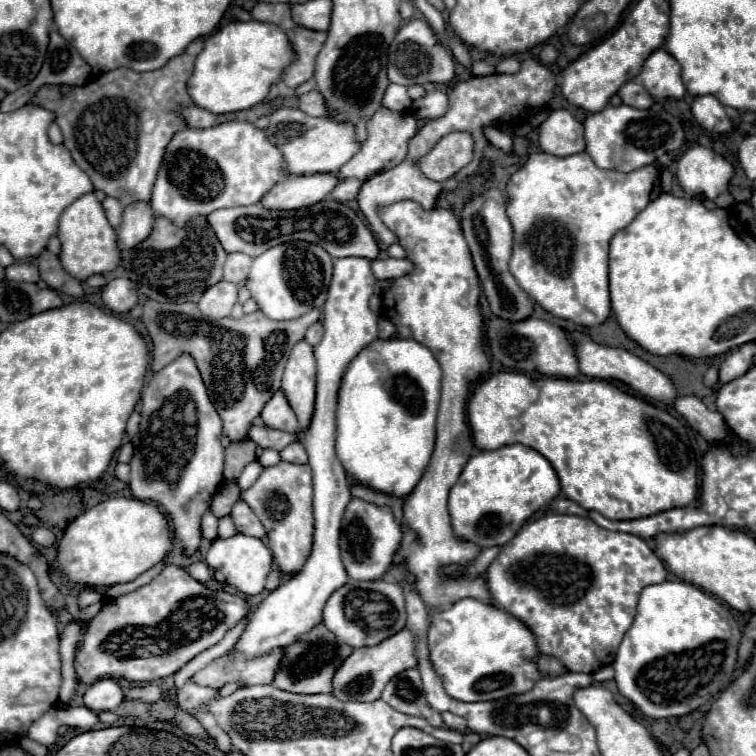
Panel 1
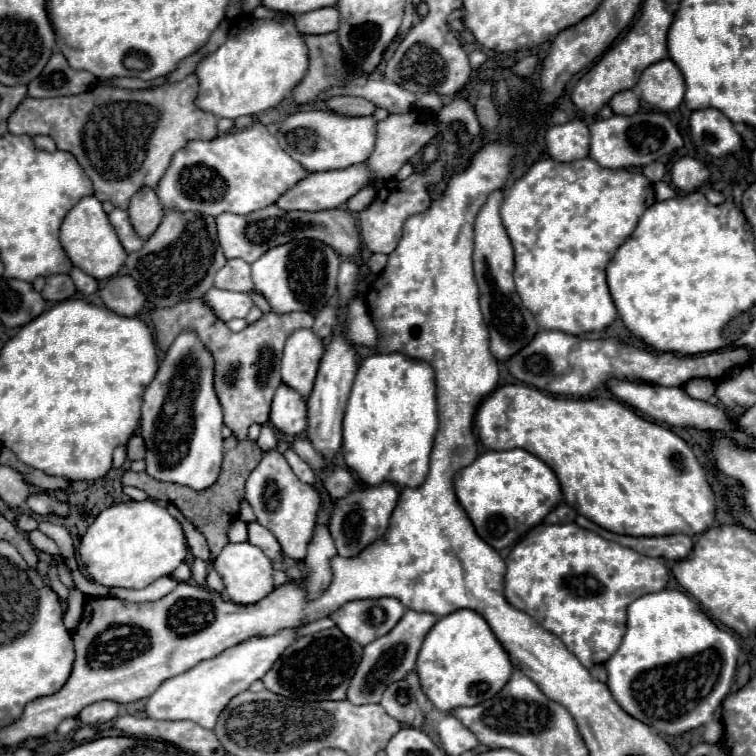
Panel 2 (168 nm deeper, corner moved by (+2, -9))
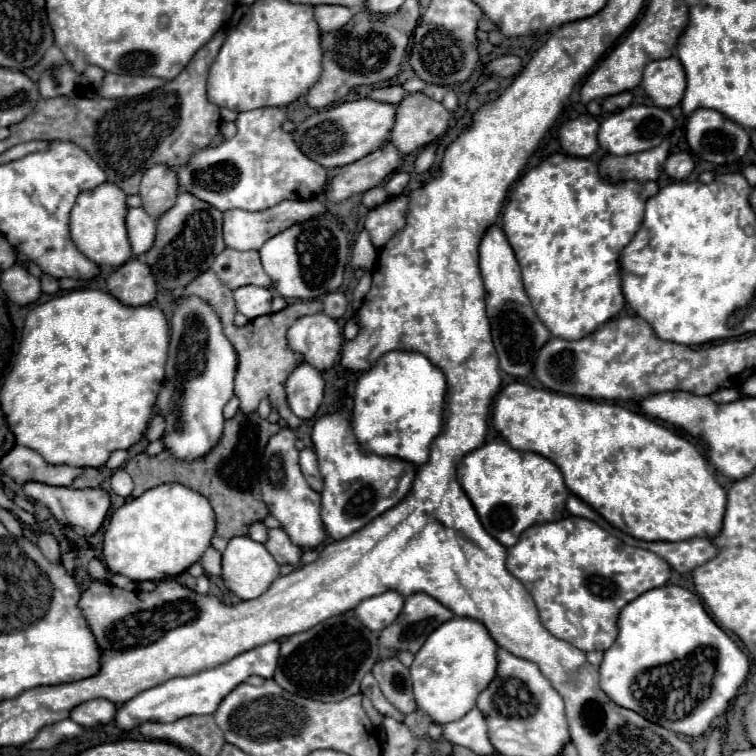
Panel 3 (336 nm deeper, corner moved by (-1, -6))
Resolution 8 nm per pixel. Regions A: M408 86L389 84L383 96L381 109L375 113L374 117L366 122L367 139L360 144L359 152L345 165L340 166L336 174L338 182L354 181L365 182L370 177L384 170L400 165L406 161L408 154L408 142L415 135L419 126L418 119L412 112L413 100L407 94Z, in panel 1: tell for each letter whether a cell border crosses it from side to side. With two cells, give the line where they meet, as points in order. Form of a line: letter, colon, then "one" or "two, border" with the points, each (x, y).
A: two, border (381, 106), (395, 111), (408, 109), (410, 111)

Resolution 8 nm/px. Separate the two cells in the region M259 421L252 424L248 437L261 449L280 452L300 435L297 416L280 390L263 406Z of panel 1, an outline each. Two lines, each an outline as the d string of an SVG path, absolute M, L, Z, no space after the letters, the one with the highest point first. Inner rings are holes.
M280 390L263 406L259 421L271 429L300 435L297 416Z
M261 422L252 424L248 437L261 449L275 449L278 452L298 439L298 435L294 433L285 433L284 431L271 429Z

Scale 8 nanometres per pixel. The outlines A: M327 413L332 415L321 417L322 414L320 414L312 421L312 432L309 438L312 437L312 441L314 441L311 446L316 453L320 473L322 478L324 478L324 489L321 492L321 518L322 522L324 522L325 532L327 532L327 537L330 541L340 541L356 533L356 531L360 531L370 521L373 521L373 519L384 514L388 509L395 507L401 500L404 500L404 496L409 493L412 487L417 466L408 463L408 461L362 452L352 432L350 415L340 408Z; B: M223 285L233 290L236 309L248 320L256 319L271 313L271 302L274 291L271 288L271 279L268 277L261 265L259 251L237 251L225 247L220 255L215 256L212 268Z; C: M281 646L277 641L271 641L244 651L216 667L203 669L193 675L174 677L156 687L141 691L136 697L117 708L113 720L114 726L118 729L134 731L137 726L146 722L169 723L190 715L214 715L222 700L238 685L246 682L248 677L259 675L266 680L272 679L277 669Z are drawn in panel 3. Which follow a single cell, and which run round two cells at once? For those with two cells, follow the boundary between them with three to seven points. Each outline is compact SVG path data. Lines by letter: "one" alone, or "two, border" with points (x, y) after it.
A: one
B: two, border (270, 288), (256, 284), (244, 284), (233, 290)
C: one

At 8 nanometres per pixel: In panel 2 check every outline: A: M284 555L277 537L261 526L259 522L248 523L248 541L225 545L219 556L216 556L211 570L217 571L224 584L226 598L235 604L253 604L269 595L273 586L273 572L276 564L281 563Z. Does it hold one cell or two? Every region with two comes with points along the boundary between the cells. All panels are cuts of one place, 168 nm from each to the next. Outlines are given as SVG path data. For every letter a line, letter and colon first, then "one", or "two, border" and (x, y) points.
A: two, border (248, 541), (256, 545), (275, 565)

